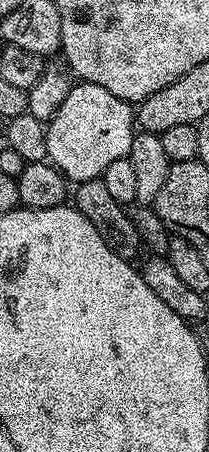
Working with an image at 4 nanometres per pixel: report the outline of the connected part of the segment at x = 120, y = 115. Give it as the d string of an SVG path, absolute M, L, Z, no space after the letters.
M77 82L72 85L63 98L63 106L47 124L47 160L65 176L66 181L80 182L96 180L111 162L119 162L119 158L129 155L135 135L135 108L132 103L115 94L111 90L103 90L103 86Z

